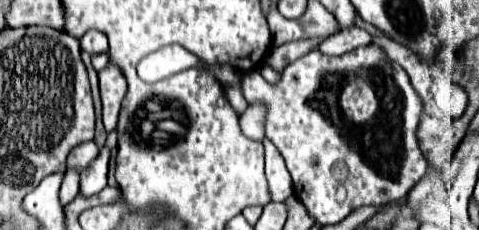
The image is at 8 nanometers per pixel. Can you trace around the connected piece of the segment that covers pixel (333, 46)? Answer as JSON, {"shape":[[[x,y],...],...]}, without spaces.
{"shape":[[[349,28],[349,30],[343,30],[339,34],[333,34],[329,36],[321,46],[319,46],[319,52],[327,54],[327,56],[341,56],[357,46],[365,46],[365,30],[363,28]]]}

